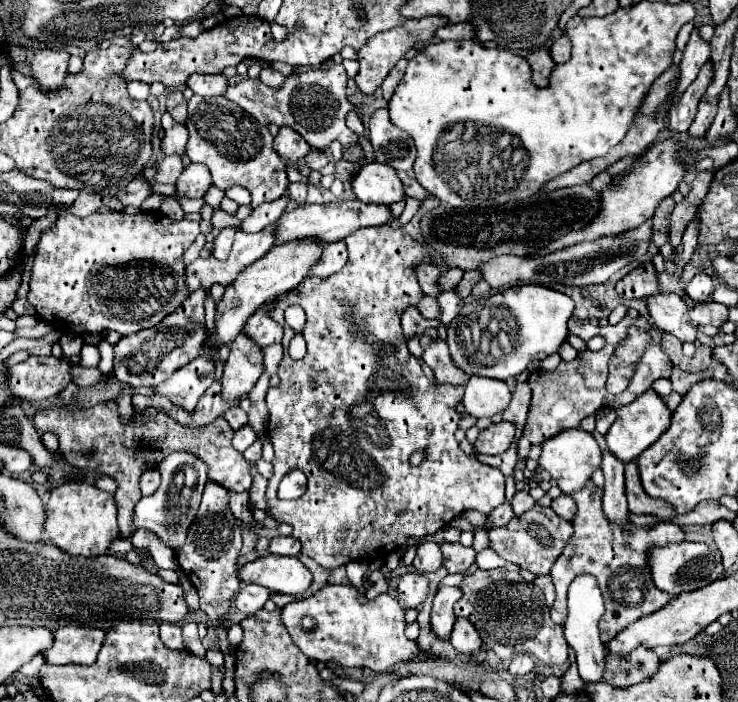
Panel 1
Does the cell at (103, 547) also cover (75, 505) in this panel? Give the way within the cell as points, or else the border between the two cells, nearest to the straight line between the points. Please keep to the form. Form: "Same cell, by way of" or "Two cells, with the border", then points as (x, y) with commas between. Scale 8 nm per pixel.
Same cell, by way of (103, 545), (84, 520)

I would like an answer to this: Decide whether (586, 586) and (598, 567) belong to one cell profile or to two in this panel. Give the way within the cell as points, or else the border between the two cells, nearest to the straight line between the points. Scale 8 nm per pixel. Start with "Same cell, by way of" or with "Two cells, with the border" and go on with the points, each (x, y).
Two cells, with the border (566, 620), (570, 584), (579, 575), (589, 574), (597, 580), (602, 591), (605, 606), (605, 612), (599, 619), (598, 624)

